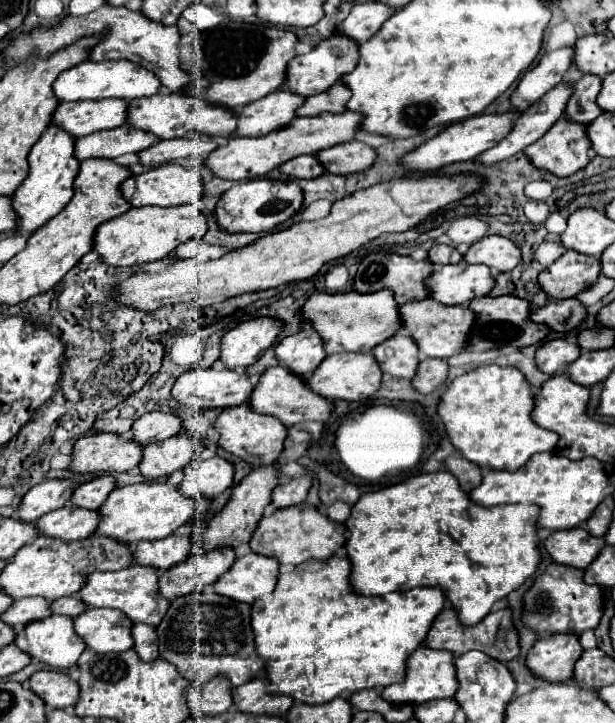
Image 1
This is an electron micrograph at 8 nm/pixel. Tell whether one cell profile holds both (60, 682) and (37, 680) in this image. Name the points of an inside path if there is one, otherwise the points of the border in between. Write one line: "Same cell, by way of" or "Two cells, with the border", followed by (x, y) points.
Same cell, by way of (58, 680)

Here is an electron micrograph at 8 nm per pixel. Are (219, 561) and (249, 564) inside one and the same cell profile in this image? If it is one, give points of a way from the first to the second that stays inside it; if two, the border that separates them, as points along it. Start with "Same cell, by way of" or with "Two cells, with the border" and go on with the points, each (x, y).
Two cells, with the border (210, 589), (210, 587), (226, 571), (228, 571), (228, 569), (234, 564), (234, 561), (237, 558)

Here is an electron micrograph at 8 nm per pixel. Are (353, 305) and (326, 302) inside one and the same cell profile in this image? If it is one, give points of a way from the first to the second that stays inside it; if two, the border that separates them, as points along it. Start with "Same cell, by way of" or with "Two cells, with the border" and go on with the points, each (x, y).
Same cell, by way of (339, 302)

